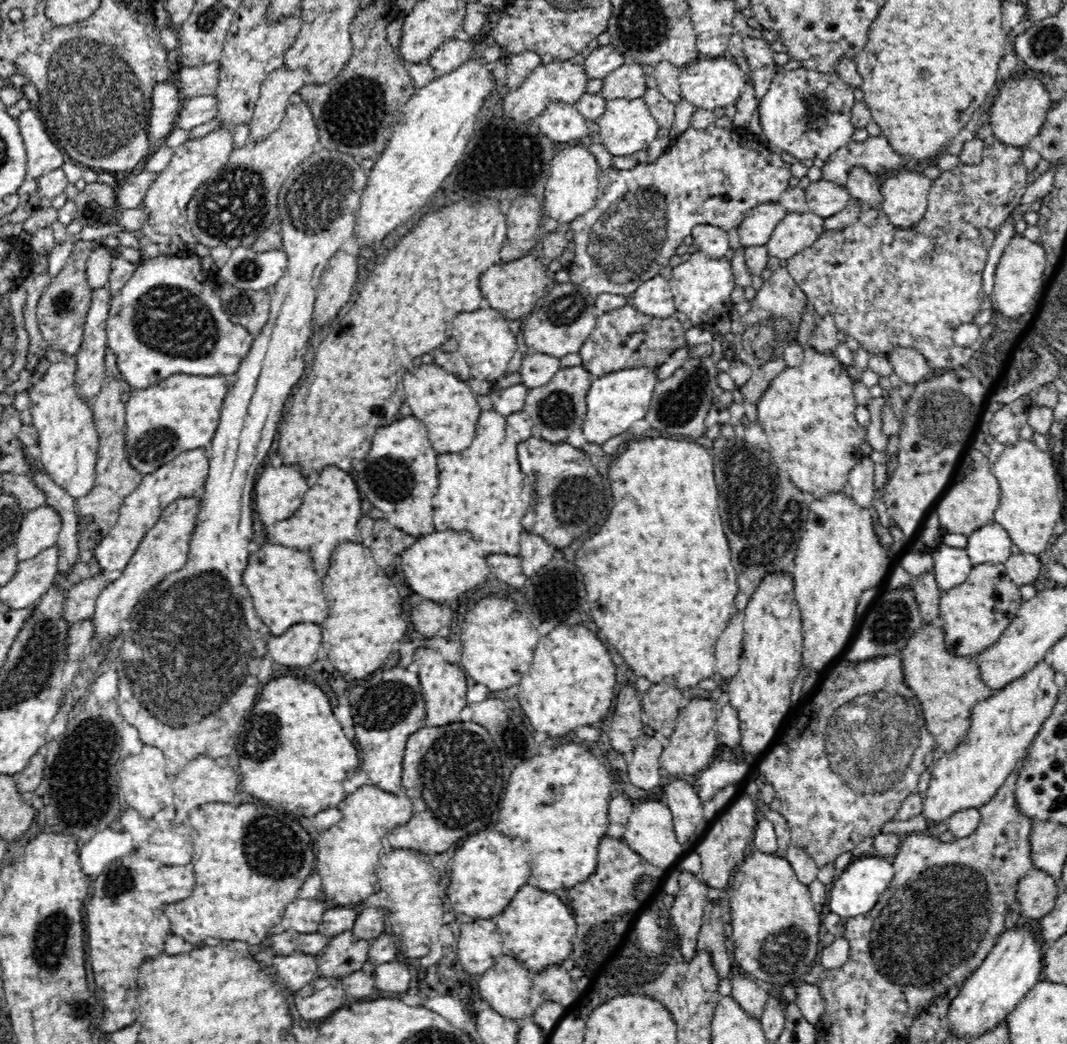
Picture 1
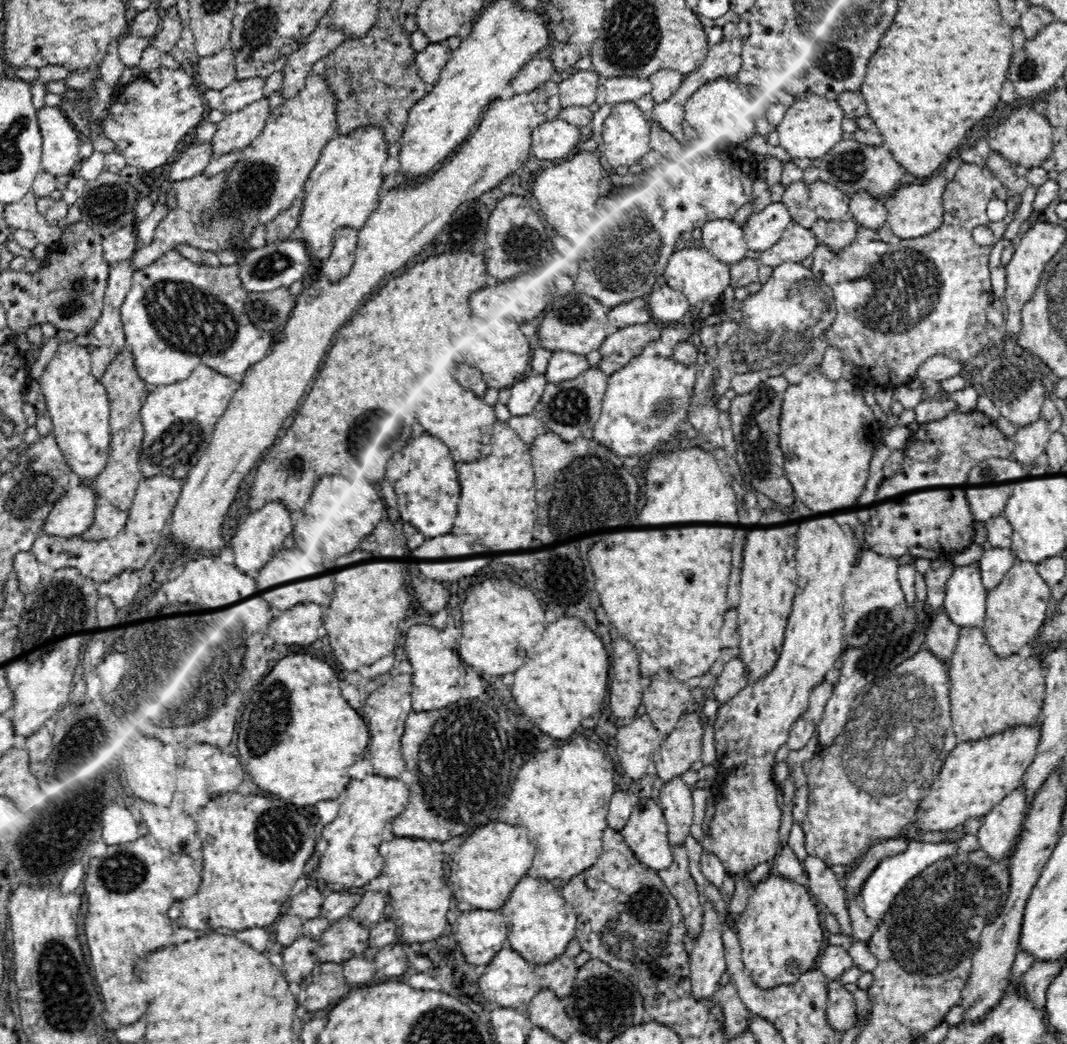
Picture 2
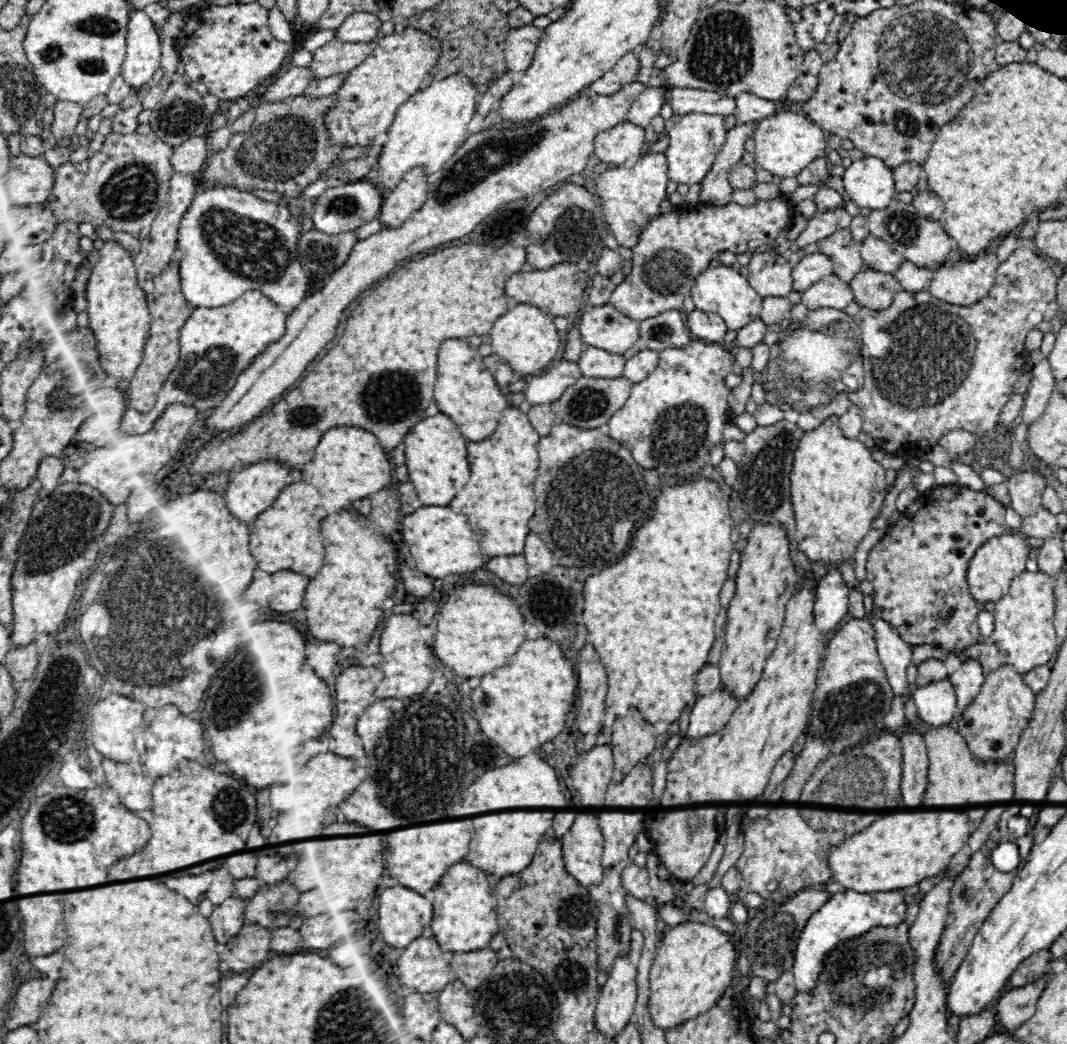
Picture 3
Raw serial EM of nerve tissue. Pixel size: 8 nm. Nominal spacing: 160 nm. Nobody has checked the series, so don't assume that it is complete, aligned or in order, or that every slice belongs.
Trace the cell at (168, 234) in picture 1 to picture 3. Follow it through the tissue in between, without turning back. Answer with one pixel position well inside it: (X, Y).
(335, 57)

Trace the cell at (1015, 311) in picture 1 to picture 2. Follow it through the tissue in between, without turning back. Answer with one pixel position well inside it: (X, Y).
(1024, 272)

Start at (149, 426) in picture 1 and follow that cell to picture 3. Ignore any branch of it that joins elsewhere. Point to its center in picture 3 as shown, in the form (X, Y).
(217, 344)

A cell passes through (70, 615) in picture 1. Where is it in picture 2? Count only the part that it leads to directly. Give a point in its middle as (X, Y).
(122, 591)

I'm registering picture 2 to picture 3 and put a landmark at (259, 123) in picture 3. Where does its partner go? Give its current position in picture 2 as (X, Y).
(193, 188)

